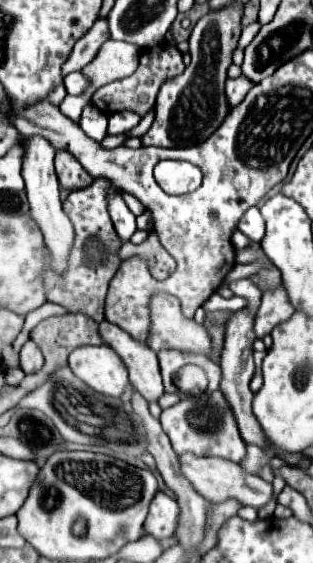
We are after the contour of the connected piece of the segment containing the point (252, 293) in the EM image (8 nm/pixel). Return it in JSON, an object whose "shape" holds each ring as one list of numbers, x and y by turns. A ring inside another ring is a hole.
{"shape":[[235,280,235,282,229,284,229,288,233,290,235,296,247,298,249,304,251,304,251,306,255,308,255,312,257,312,259,304,261,304,261,290,259,290,251,280]]}

